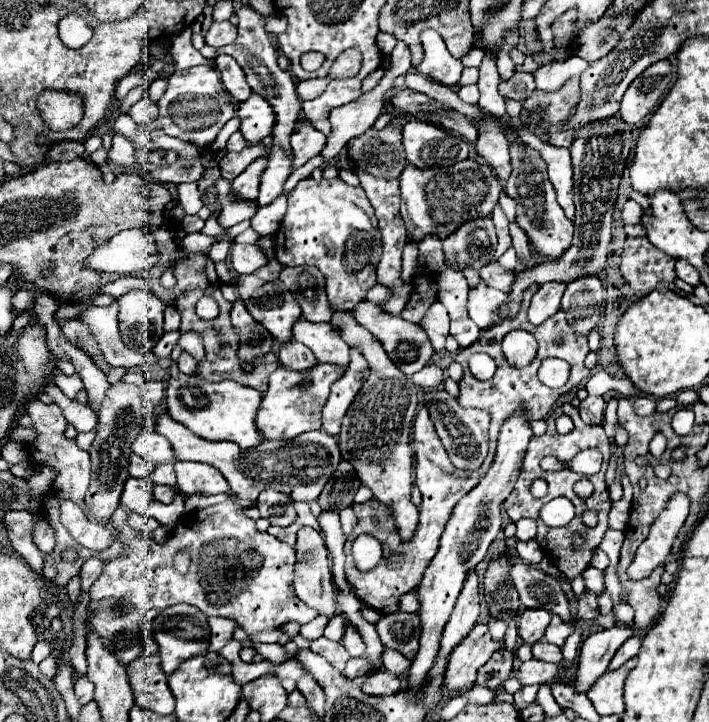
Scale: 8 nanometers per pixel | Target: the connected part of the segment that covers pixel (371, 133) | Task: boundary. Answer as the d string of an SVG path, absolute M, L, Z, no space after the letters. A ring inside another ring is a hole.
M394 119L394 123L388 123L384 129L372 127L352 139L348 143L348 155L358 163L358 169L378 177L398 177L408 165L402 145L404 123L404 119Z

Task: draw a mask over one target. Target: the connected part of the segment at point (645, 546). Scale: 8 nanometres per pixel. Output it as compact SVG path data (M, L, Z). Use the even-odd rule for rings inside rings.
M676 493L668 501L664 513L660 513L652 525L654 533L650 533L648 541L640 545L628 568L627 573L630 579L642 580L652 573L654 567L664 563L680 527L688 517L688 507L690 507L690 499L684 493Z

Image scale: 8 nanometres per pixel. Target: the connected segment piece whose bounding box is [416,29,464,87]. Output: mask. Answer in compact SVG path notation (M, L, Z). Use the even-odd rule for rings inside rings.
M427 29L420 35L422 47L424 47L424 59L416 67L418 73L428 75L432 81L442 83L446 87L452 87L458 83L460 73L464 69L460 59L454 59L438 32L434 29Z

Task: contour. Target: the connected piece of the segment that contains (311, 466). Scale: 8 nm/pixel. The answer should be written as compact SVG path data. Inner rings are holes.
M166 409L158 411L158 415L152 419L152 425L172 443L178 461L200 461L214 465L228 479L232 493L242 499L258 499L264 489L276 489L280 493L288 493L292 501L316 501L326 481L332 477L336 465L340 463L338 441L326 431L302 433L292 441L264 441L256 447L242 451L236 443L230 441L214 443L192 435L190 429L174 421Z

